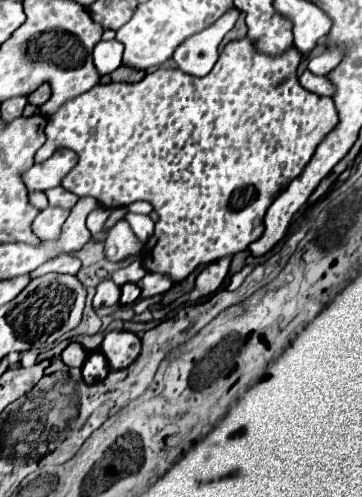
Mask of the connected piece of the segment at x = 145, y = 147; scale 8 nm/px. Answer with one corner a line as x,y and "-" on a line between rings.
245,37
239,41
227,43
219,55
219,61
211,69
211,73
201,79
187,75
181,69
155,69
153,73
147,73
139,83
95,85
87,93
81,93
81,95
65,101
65,105
61,105
49,117
49,125
45,127
47,147
67,147
67,149
73,149
79,157
75,169
63,177
61,187
75,193
77,197
93,197
105,209
117,209
123,205
131,205
135,201
149,201
153,205
153,209
159,213
159,219
155,223
151,245
147,241
141,251
141,261
143,261
145,269
155,271
155,273
167,273
175,283
187,279
199,265
209,265
221,257
245,251
253,241
257,241
263,235
263,229
265,229
263,215
265,215
267,207
297,175
301,175
301,171
313,157
317,145
339,123
339,115
333,105
333,99
319,97
315,93
309,93
307,89
301,89
301,85
297,81
299,63
301,63
301,53
295,47
273,57
273,55
265,55
265,53
257,51
255,43

